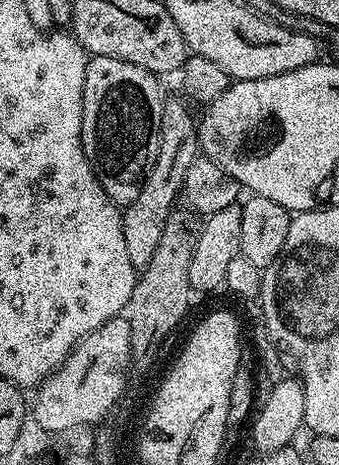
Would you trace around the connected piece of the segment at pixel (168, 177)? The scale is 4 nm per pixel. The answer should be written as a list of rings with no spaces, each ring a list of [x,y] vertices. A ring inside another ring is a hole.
[[[164,99],[161,110],[161,134],[157,142],[157,158],[147,171],[141,190],[133,202],[122,209],[123,229],[125,230],[125,247],[129,253],[129,262],[137,270],[149,266],[153,258],[165,222],[172,209],[176,207],[183,191],[185,174],[189,174],[189,166],[200,155],[199,125],[196,117],[179,100]]]

